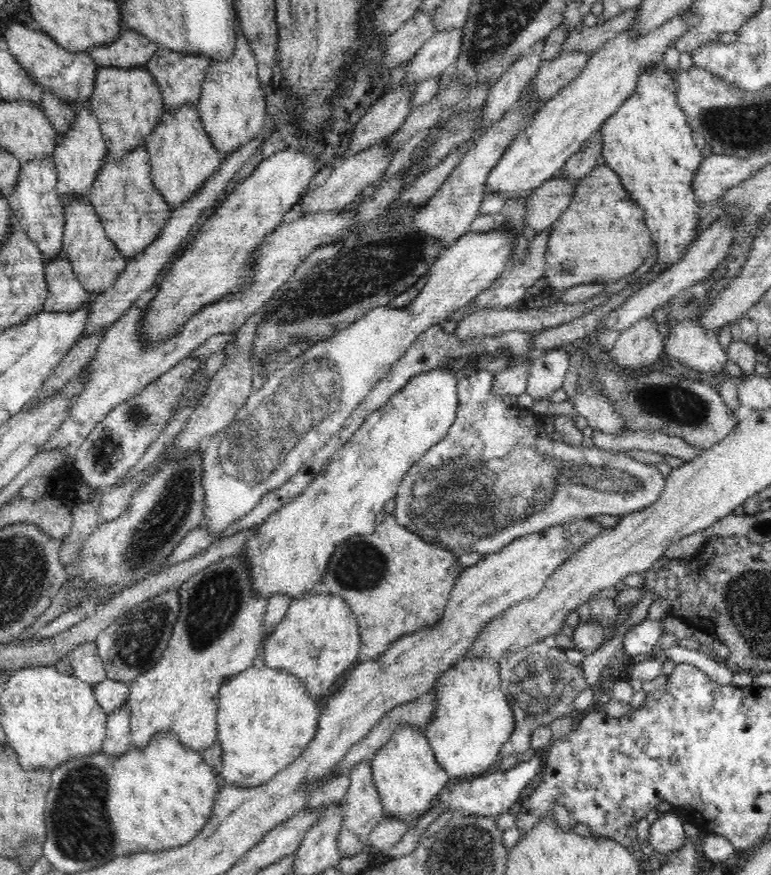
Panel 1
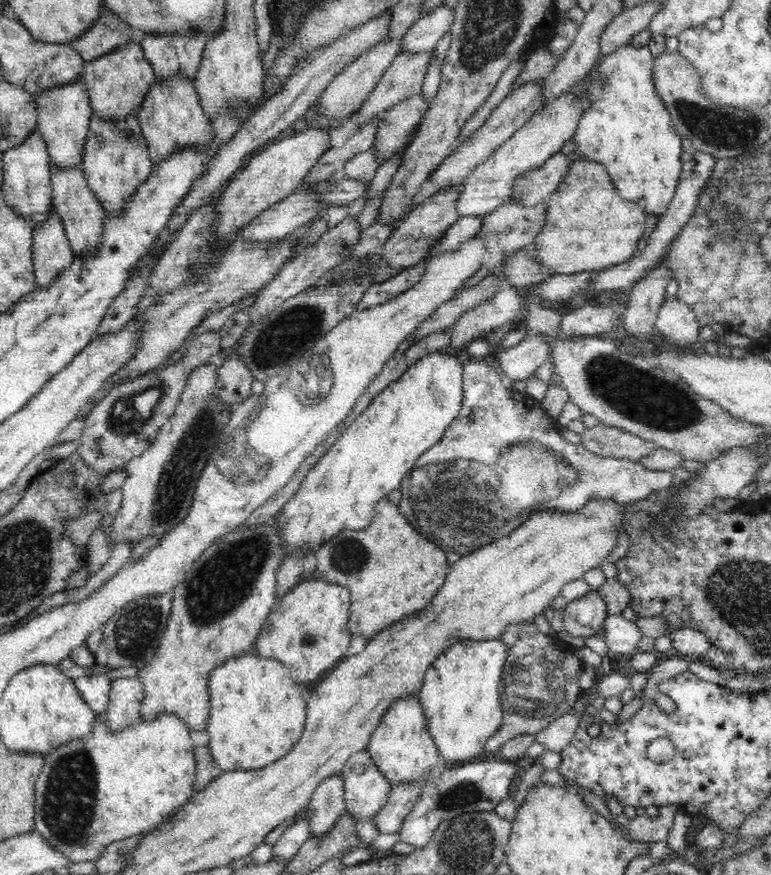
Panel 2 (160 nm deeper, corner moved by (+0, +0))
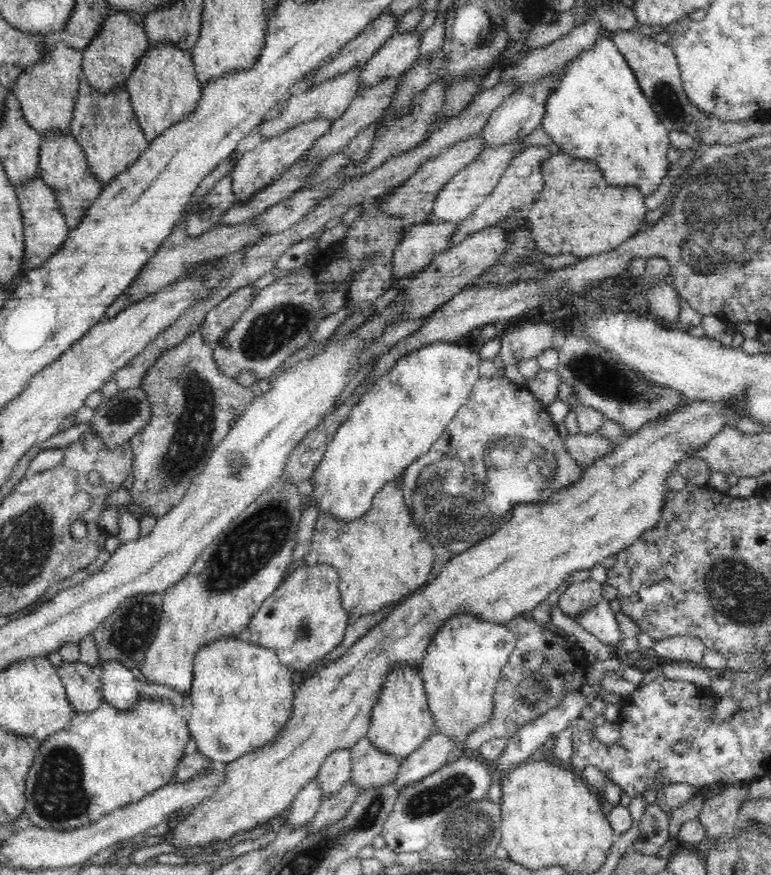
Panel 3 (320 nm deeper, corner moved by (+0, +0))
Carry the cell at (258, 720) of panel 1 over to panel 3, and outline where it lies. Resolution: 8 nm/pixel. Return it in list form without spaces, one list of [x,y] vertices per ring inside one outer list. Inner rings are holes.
[[[220,637],[200,648],[194,657],[194,678],[191,684],[192,713],[187,720],[189,733],[196,740],[198,753],[217,764],[230,764],[259,746],[271,743],[290,718],[295,692],[292,691],[292,671],[271,648],[234,637]]]

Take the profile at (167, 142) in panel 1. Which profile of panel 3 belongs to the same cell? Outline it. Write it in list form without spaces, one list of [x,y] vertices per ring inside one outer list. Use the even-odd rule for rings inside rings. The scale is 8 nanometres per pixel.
[[[169,42],[149,45],[146,54],[138,59],[126,88],[147,142],[156,140],[175,121],[184,120],[198,106],[202,88],[191,52],[185,52]]]

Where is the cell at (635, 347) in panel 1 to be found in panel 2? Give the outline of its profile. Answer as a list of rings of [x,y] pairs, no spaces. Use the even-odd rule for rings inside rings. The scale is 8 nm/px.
[[[662,263],[648,271],[648,276],[642,278],[631,288],[628,296],[622,325],[629,336],[636,338],[655,337],[650,334],[655,329],[658,311],[663,305],[666,286],[673,278],[673,272]]]

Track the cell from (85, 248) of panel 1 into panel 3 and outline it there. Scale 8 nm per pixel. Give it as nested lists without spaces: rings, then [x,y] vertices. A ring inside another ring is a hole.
[[[52,129],[45,135],[44,138],[41,138],[38,176],[42,177],[54,191],[68,228],[73,229],[78,226],[92,201],[98,198],[103,186],[100,179],[90,171],[86,156],[72,134],[63,136],[60,131]]]

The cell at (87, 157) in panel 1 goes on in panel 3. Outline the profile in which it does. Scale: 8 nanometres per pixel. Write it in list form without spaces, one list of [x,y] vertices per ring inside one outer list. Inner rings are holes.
[[[47,37],[47,40],[49,41],[42,50],[41,59],[30,66],[28,72],[22,72],[18,76],[14,91],[23,115],[41,138],[52,129],[60,131],[63,136],[70,136],[75,100],[80,90],[83,55],[57,38]]]

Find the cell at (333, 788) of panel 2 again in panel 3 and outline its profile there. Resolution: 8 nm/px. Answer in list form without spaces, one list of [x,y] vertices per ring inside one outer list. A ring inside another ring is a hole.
[[[350,747],[336,749],[328,754],[328,758],[324,760],[316,778],[318,787],[322,789],[322,799],[335,795],[344,786],[344,783],[351,778],[353,763],[350,752],[352,752]]]

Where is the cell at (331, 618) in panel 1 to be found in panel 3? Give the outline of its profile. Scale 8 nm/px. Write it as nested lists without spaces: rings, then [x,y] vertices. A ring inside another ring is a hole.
[[[299,562],[254,612],[249,624],[251,642],[271,648],[290,671],[302,671],[342,642],[350,619],[341,603],[338,571],[330,564],[307,566]]]

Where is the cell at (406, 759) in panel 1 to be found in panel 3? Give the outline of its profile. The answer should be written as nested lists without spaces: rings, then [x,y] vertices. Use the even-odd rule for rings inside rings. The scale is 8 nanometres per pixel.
[[[400,663],[387,674],[382,683],[378,698],[371,708],[367,737],[376,748],[392,754],[402,762],[434,732],[434,728],[435,720],[429,709],[421,671],[412,665]]]

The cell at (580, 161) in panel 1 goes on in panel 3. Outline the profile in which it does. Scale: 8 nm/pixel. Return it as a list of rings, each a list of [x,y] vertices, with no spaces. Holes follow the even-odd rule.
[[[530,146],[524,151],[520,151],[516,158],[508,165],[503,177],[499,180],[496,188],[486,197],[486,200],[469,214],[464,220],[457,223],[455,231],[449,238],[449,248],[454,248],[468,236],[480,232],[482,228],[494,226],[504,220],[510,211],[525,211],[537,199],[543,189],[543,174],[541,164],[552,158],[552,154],[546,147]]]

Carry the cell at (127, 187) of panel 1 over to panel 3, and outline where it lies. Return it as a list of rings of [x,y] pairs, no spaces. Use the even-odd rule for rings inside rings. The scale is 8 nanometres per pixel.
[[[83,74],[70,128],[86,156],[90,171],[100,179],[102,186],[140,158],[149,144],[131,105],[129,92],[125,88],[114,88],[114,91],[100,93],[86,81]]]

